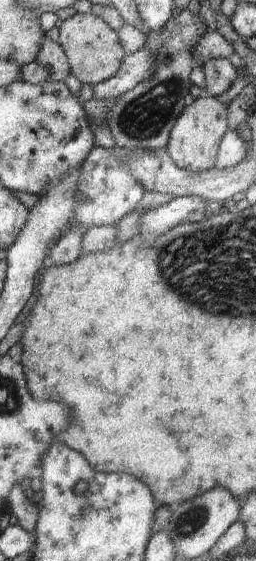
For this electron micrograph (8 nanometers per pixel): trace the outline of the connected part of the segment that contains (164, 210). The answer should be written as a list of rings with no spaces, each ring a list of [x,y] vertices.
[[[181,196],[146,211],[138,235],[144,239],[146,244],[152,246],[159,236],[181,224],[183,219],[190,216],[199,218],[197,213],[203,213],[207,209],[208,202],[209,200],[200,196]]]

